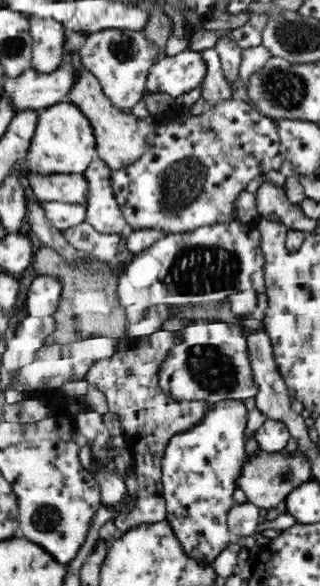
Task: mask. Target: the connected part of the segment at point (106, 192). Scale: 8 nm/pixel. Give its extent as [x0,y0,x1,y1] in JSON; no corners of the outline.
[84,158,125,234]

